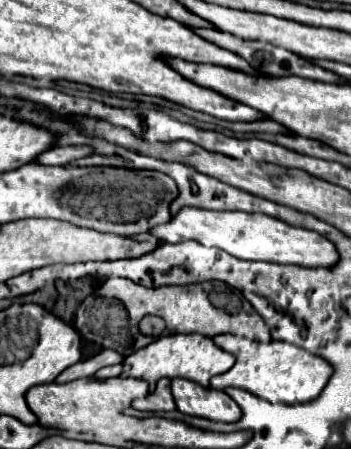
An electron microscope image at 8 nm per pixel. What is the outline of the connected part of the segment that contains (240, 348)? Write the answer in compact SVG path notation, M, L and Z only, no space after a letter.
M218 334L212 340L216 342L216 346L234 354L236 358L236 364L232 366L230 372L218 374L210 380L210 386L218 390L236 386L270 402L300 404L300 402L310 402L318 398L332 376L332 366L324 358L310 354L304 348L298 348L288 342L278 342L278 340L256 342L256 340L240 338L232 334Z

